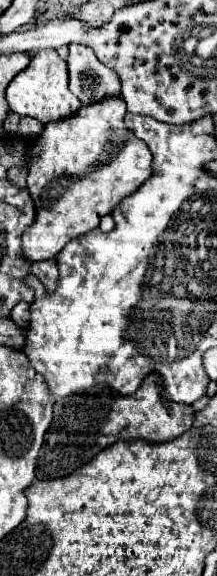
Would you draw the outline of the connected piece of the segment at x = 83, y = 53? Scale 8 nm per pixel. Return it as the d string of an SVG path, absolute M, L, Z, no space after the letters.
M86 44L68 46L68 88L84 104L94 104L110 96L120 96L120 82L114 70L104 66Z

